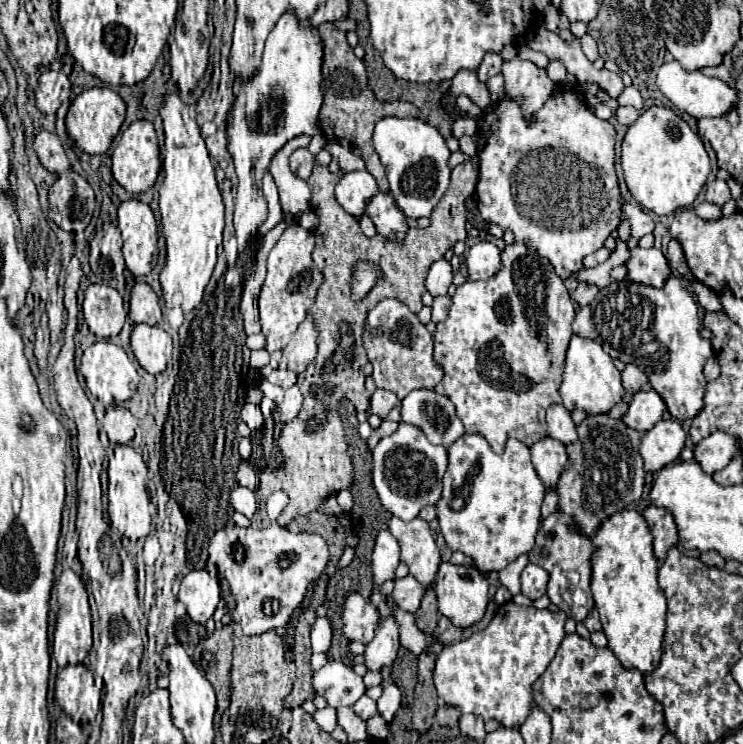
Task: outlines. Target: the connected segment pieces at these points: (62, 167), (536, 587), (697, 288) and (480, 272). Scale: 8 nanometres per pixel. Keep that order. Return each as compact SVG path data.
M41 131L37 137L35 137L35 143L33 143L37 155L39 155L39 161L41 165L51 171L51 173L65 173L69 171L69 161L67 161L67 155L65 155L65 149L61 145L61 139L51 133L51 131Z
M529 563L521 573L521 593L535 601L547 593L547 581L549 573L543 567Z
M693 281L693 291L695 291L695 295L697 295L699 305L701 305L705 311L723 313L723 307L721 307L719 297L717 297L709 287L705 287L705 285L699 283L699 281Z
M479 241L475 243L469 253L467 253L467 271L469 271L469 279L471 281L479 281L479 279L489 279L491 275L495 275L501 267L501 257L499 257L499 247L491 241Z

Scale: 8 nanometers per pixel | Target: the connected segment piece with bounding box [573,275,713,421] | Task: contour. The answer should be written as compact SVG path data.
M669 275L663 287L647 287L633 281L613 281L609 287L601 289L597 293L597 299L579 309L573 331L581 337L591 337L613 357L623 363L633 363L641 367L641 371L647 373L651 387L661 395L661 399L667 405L667 411L677 419L693 419L703 409L703 393L705 393L705 377L703 377L703 365L713 355L711 343L705 341L699 335L699 309L693 299L693 295L683 289L681 279L675 275Z

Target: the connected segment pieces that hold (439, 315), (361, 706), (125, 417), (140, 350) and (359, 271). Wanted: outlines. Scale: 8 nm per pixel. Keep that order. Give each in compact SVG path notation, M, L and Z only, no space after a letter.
M441 295L441 297L435 297L433 301L433 323L439 323L439 321L445 321L447 319L447 313L449 313L449 307L451 307L451 297L449 295Z
M363 695L355 705L353 705L353 711L361 717L361 719L369 719L369 717L373 717L373 715L377 715L377 705L375 705L375 701L373 699L369 699L367 695Z
M115 405L105 411L103 429L107 431L111 443L121 443L121 445L129 443L135 435L135 427L137 427L137 419L131 415L127 407Z
M135 325L131 333L131 349L139 361L139 365L157 375L167 365L167 353L171 351L171 337L161 327L149 325Z
M359 263L355 269L355 277L353 277L353 299L355 301L363 299L371 291L377 279L379 279L379 271L373 265Z

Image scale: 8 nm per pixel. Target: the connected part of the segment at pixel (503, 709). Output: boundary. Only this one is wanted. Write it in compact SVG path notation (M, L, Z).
M513 601L503 603L497 609L497 615L493 617L493 621L487 625L487 629L473 633L469 639L463 639L461 643L451 643L449 647L443 647L433 671L437 695L447 705L457 707L461 713L481 715L485 721L495 719L503 727L521 727L521 723L525 723L525 719L529 717L529 711L533 711L535 707L531 687L545 673L545 669L553 661L565 637L565 631L563 631L565 621L567 621L567 615L563 611L551 613L549 609L519 607Z

